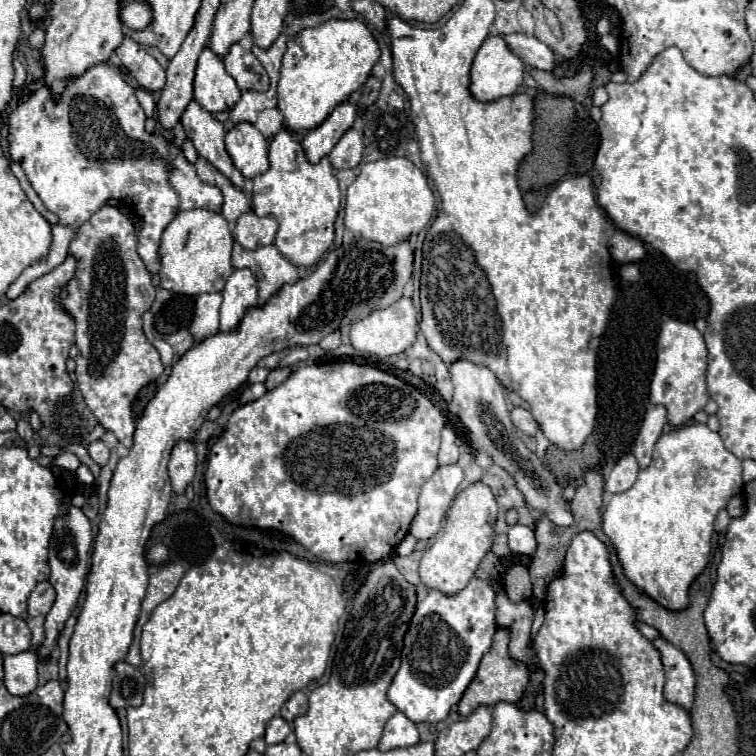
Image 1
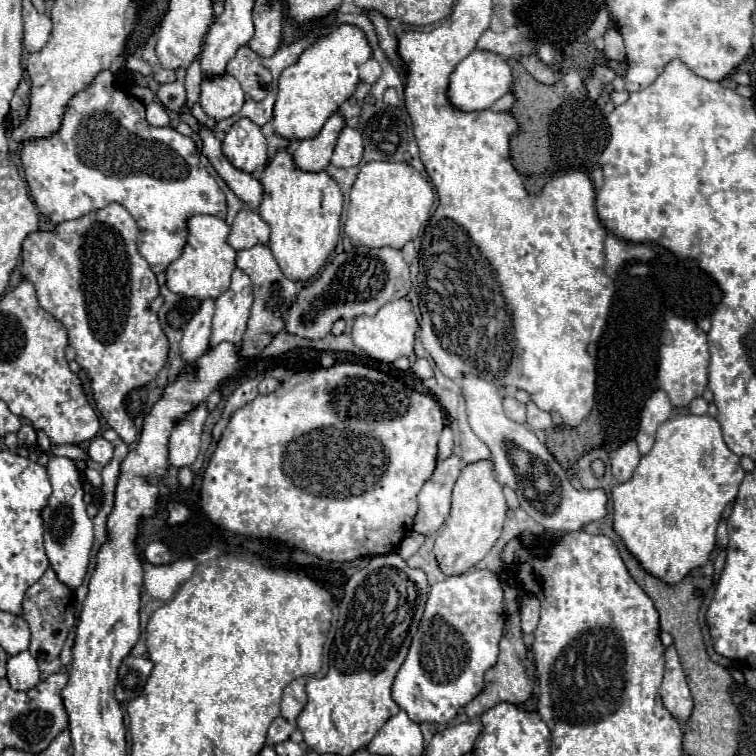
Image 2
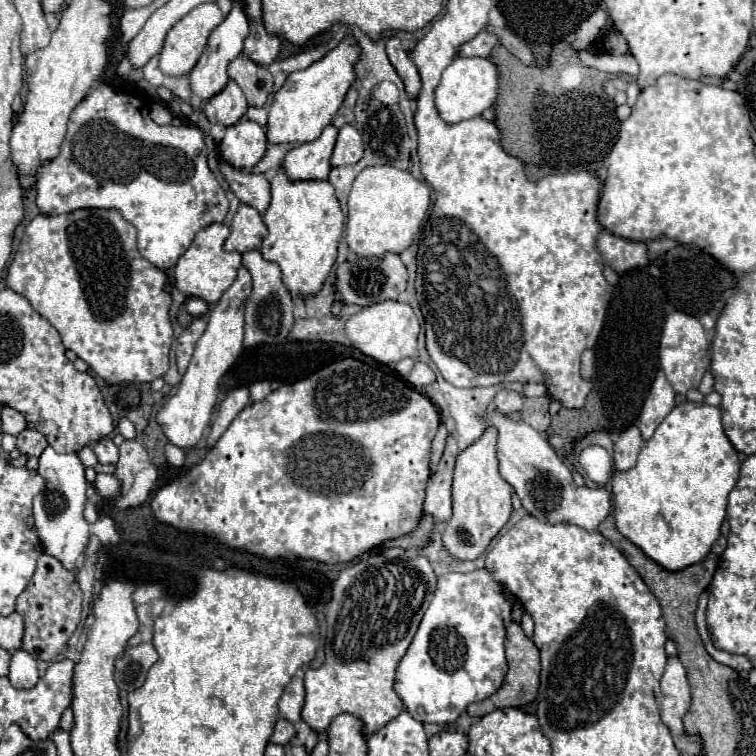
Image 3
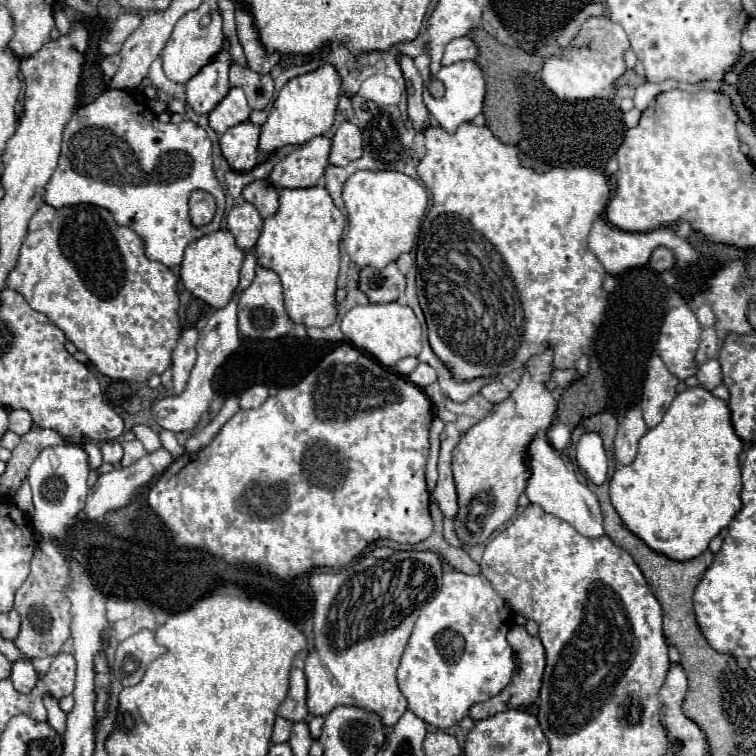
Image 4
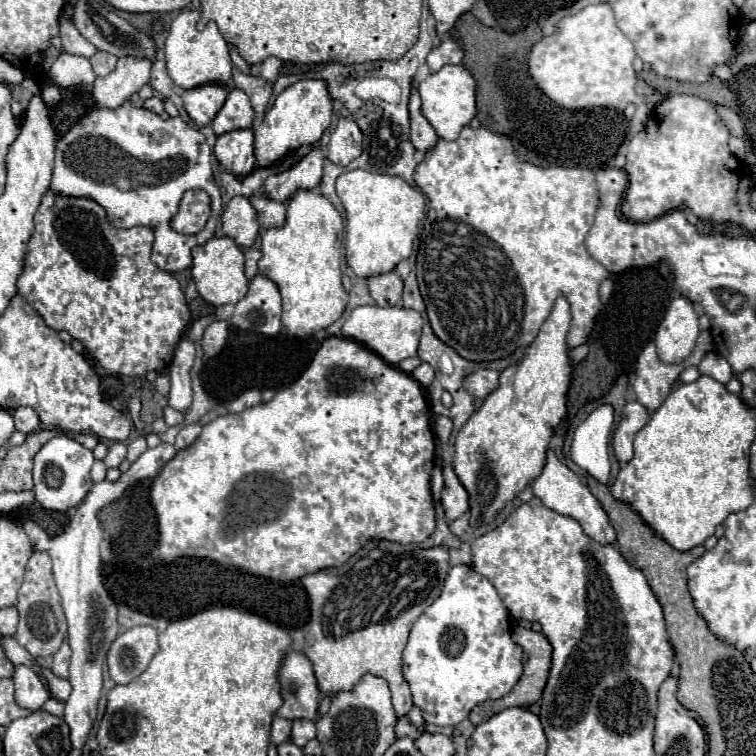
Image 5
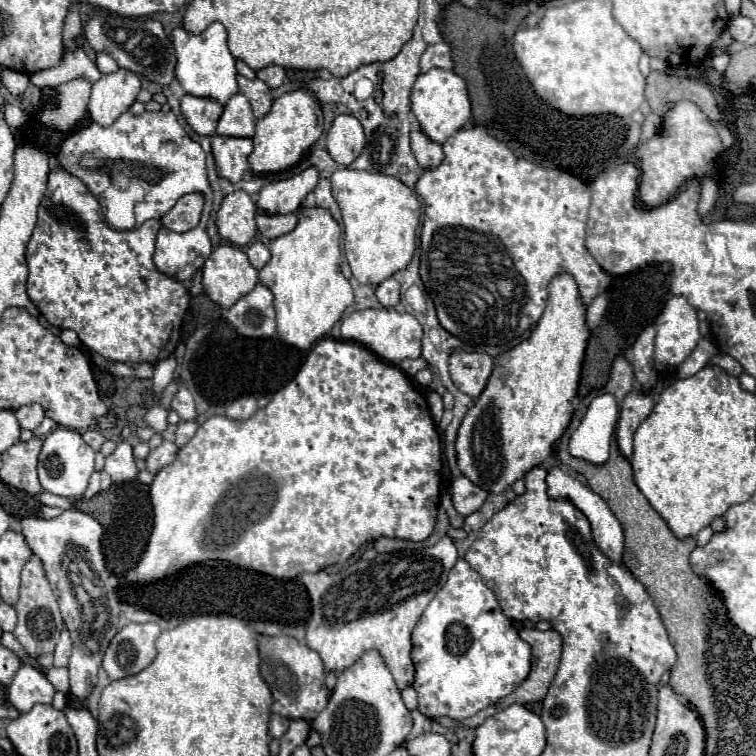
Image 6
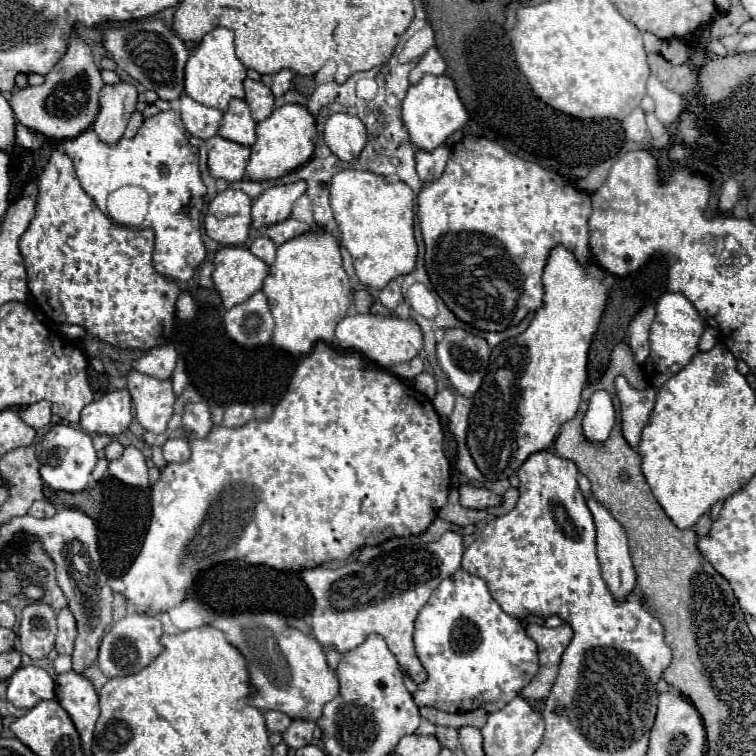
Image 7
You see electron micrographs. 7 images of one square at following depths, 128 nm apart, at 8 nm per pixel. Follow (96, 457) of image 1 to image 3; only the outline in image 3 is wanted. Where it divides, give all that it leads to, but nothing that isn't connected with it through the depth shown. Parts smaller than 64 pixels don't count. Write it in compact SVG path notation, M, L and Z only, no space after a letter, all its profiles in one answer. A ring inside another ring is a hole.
M110 436L94 442L92 448L94 448L100 464L116 464L118 458L120 458L120 456L118 456L118 446L112 442Z

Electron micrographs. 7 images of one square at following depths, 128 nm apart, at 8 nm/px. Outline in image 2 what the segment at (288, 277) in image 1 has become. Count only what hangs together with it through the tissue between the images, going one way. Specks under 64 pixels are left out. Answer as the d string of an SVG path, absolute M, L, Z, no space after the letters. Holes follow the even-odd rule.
M264 244L252 246L248 250L240 250L236 256L236 266L244 270L254 284L254 302L252 302L252 310L248 318L248 328L238 352L238 368L242 368L246 360L258 356L274 340L274 336L284 330L284 312L294 304L298 292L302 290L302 284L296 284L282 274L270 248Z

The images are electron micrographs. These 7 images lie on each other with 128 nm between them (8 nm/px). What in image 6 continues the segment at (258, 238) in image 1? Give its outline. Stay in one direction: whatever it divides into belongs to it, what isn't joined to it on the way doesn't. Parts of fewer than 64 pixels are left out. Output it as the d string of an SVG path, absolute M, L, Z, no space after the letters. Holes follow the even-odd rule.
M242 190L224 196L216 214L216 228L222 240L234 246L248 246L256 236L256 206L252 198Z

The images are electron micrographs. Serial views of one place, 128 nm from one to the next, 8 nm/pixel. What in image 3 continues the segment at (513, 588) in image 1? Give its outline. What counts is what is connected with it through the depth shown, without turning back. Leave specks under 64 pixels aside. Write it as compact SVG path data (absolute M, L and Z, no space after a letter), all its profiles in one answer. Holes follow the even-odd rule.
M512 622L506 628L506 656L508 656L508 674L504 678L504 684L496 694L492 694L488 700L474 702L468 706L468 714L472 718L482 718L498 708L508 708L508 706L524 706L530 704L536 694L538 694L538 684L540 684L540 652L536 644L522 632L520 624Z

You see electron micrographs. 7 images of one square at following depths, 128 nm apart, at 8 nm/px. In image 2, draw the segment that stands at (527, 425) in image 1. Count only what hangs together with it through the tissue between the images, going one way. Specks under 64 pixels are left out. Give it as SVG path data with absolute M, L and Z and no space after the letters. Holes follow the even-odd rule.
M504 396L504 412L510 420L516 420L520 424L526 422L526 404L518 402L516 398L512 396Z

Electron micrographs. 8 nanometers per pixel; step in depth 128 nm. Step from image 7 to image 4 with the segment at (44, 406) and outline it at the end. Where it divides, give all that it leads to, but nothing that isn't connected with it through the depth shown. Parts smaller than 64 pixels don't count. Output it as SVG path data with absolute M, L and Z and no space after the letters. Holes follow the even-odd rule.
M10 410L10 430L18 436L32 430L32 416L26 410Z

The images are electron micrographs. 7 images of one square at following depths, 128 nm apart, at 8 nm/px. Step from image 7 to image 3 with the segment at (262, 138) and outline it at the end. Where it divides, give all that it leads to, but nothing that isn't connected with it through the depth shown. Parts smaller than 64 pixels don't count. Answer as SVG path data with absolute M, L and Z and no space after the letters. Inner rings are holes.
M346 38L334 50L330 50L322 60L314 62L310 68L292 72L284 82L284 86L274 94L266 124L268 142L304 144L316 140L322 134L322 130L332 122L334 114L344 102L344 96L354 82L354 64L358 58L360 58L358 44L352 38Z

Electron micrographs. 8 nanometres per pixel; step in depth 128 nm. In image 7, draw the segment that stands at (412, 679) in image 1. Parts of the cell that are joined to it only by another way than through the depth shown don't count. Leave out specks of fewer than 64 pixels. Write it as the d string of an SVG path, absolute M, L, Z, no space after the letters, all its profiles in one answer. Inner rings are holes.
M456 570L432 592L416 618L416 654L428 670L428 680L418 684L414 700L418 706L432 706L464 714L484 708L496 712L538 674L538 648L518 618L508 616L490 596L482 578Z

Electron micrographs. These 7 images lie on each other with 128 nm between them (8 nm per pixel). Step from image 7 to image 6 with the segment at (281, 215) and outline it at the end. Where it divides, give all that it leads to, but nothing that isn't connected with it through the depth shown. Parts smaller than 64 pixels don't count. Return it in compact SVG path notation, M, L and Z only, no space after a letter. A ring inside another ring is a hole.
M308 168L298 176L270 182L258 194L258 212L262 214L292 214L300 208L300 202L318 184L318 170Z

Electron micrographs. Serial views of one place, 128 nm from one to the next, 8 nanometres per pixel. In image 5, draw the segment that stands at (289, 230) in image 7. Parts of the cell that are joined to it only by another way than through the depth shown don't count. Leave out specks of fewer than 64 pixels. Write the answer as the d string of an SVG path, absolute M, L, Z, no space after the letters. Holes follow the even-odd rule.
M262 194L260 196L252 196L252 206L256 208L258 212L258 222L264 230L270 230L270 228L280 228L286 220L286 206L280 204L280 202L274 202L270 198L264 198Z

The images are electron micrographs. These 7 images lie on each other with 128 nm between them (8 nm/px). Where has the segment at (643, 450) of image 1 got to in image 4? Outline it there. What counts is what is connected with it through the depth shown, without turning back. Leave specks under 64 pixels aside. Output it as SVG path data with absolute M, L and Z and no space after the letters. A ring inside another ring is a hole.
M660 356L648 358L648 370L646 370L642 402L640 402L648 428L652 428L652 424L656 424L656 420L660 420L660 416L664 416L664 408L668 408L668 400L672 400L672 396L676 396L678 382L680 380L668 372L668 368L660 360Z

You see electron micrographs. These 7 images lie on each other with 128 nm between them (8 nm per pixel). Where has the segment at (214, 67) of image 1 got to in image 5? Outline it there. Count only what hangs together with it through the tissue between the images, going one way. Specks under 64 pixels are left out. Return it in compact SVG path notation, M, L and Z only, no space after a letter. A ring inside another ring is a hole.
M232 88L222 110L216 114L212 128L220 136L220 134L226 134L232 130L252 128L252 120L254 120L254 110L250 106L248 96L242 90Z

